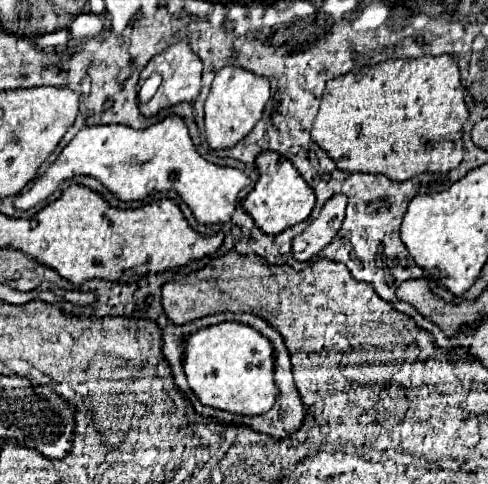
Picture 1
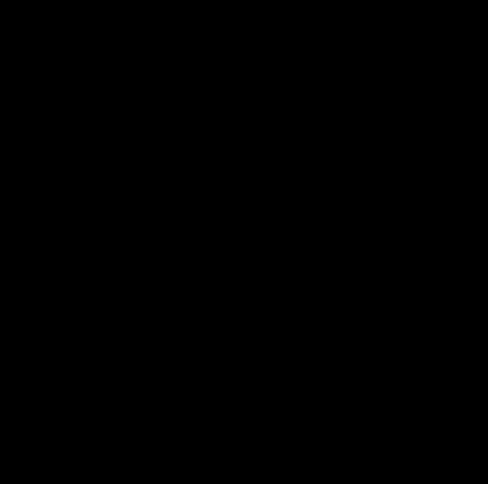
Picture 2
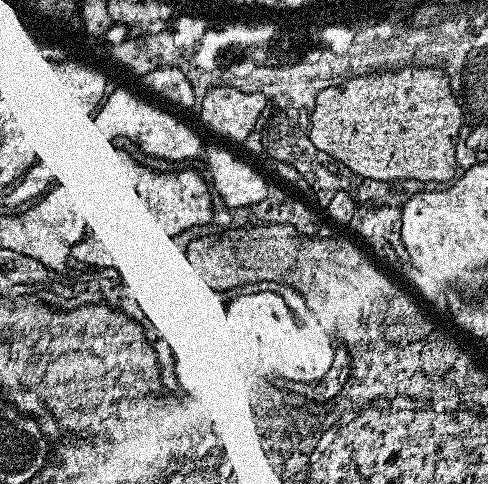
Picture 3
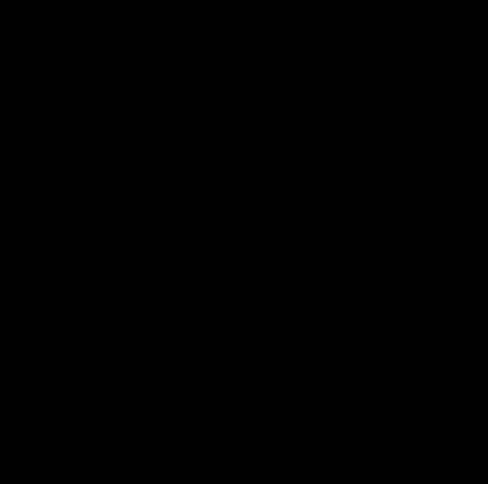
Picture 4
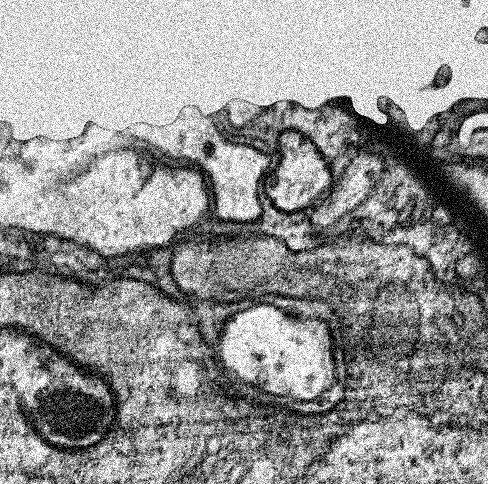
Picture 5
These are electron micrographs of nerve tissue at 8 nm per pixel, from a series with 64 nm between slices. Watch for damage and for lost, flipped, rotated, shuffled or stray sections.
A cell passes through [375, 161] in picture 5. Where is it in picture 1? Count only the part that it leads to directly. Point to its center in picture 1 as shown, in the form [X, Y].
[321, 233]

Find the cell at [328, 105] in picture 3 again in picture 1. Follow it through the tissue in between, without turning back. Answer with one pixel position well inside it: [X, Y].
[404, 118]

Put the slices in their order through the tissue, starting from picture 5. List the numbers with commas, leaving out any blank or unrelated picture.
5, 3, 1

